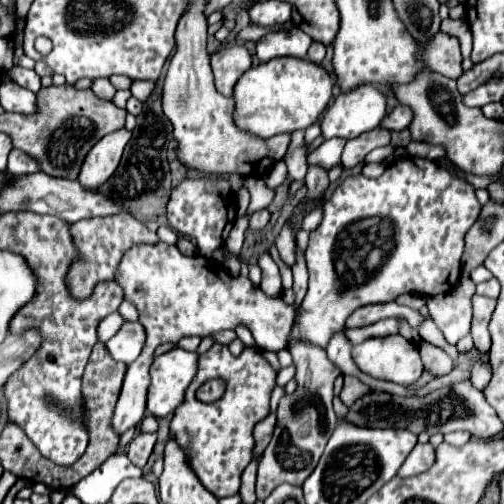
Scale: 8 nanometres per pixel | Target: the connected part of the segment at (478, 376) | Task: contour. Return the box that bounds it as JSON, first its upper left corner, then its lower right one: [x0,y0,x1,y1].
[471,362,491,390]

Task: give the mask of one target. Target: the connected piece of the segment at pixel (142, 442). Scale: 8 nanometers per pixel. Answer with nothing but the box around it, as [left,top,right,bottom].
[127,432,157,468]

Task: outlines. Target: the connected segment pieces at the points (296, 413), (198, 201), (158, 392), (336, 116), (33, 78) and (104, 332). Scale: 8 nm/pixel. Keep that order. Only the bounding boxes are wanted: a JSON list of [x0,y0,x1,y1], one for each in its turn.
[[257,338,341,500],[167,178,235,258],[147,348,197,416],[321,84,385,138],[9,66,41,92],[99,312,125,342]]

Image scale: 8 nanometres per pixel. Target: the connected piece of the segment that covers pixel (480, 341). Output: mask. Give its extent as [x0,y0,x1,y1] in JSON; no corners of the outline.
[471,296,495,356]

